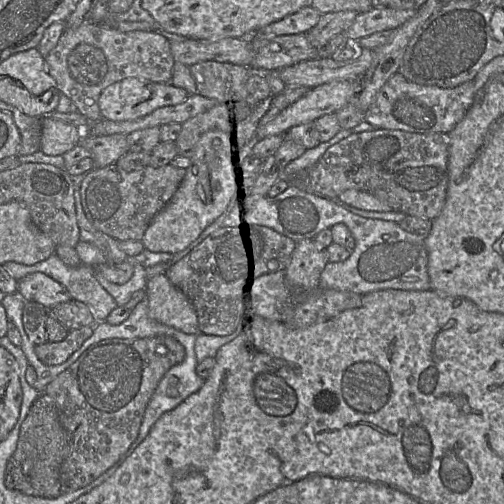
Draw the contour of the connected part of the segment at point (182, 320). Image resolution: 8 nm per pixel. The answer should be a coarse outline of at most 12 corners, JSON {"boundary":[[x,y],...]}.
{"boundary":[[165,274],[148,279],[151,318],[200,334],[193,304]]}

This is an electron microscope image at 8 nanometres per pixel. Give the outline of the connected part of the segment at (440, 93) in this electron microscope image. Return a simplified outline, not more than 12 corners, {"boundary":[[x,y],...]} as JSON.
{"boundary":[[396,72],[366,113],[376,128],[451,132],[474,80],[419,85]]}

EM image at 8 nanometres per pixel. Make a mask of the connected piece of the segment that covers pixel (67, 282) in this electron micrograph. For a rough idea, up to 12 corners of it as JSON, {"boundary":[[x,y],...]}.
{"boundary":[[56,254],[33,265],[3,266],[18,281],[34,272],[63,285],[96,323],[118,306],[94,267],[70,267]]}

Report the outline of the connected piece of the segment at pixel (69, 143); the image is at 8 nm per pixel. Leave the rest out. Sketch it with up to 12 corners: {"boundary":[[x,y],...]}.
{"boundary":[[41,118],[41,147],[57,156],[74,148],[83,129]]}

